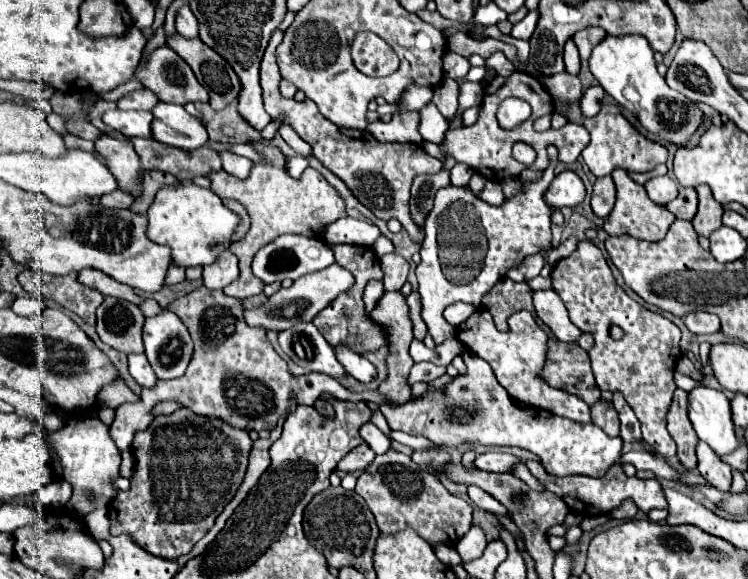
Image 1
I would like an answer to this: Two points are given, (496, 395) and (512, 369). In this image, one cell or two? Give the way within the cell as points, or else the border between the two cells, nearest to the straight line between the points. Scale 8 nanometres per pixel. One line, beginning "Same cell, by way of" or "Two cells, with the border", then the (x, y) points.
Two cells, with the border (466, 352), (474, 353), (477, 357), (488, 362), (492, 370), (494, 370), (498, 382), (519, 403), (541, 408), (553, 415), (569, 418), (574, 421)

